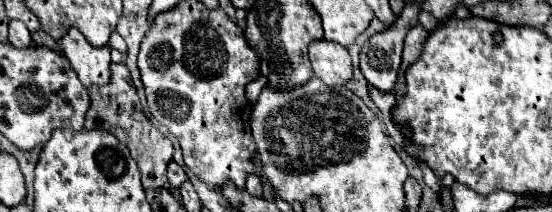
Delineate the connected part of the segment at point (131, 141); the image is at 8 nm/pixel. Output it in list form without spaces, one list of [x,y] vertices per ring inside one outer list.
[[[111,62],[111,72],[113,72],[113,76],[111,76],[109,84],[87,88],[91,106],[89,106],[89,112],[85,114],[85,128],[87,130],[103,128],[107,132],[113,132],[113,136],[117,136],[131,150],[131,156],[133,156],[133,160],[137,162],[137,166],[141,170],[143,188],[161,188],[167,182],[165,172],[167,172],[167,162],[173,156],[173,146],[149,122],[149,118],[143,114],[143,108],[141,108],[137,90],[131,84],[129,68],[125,64]]]

